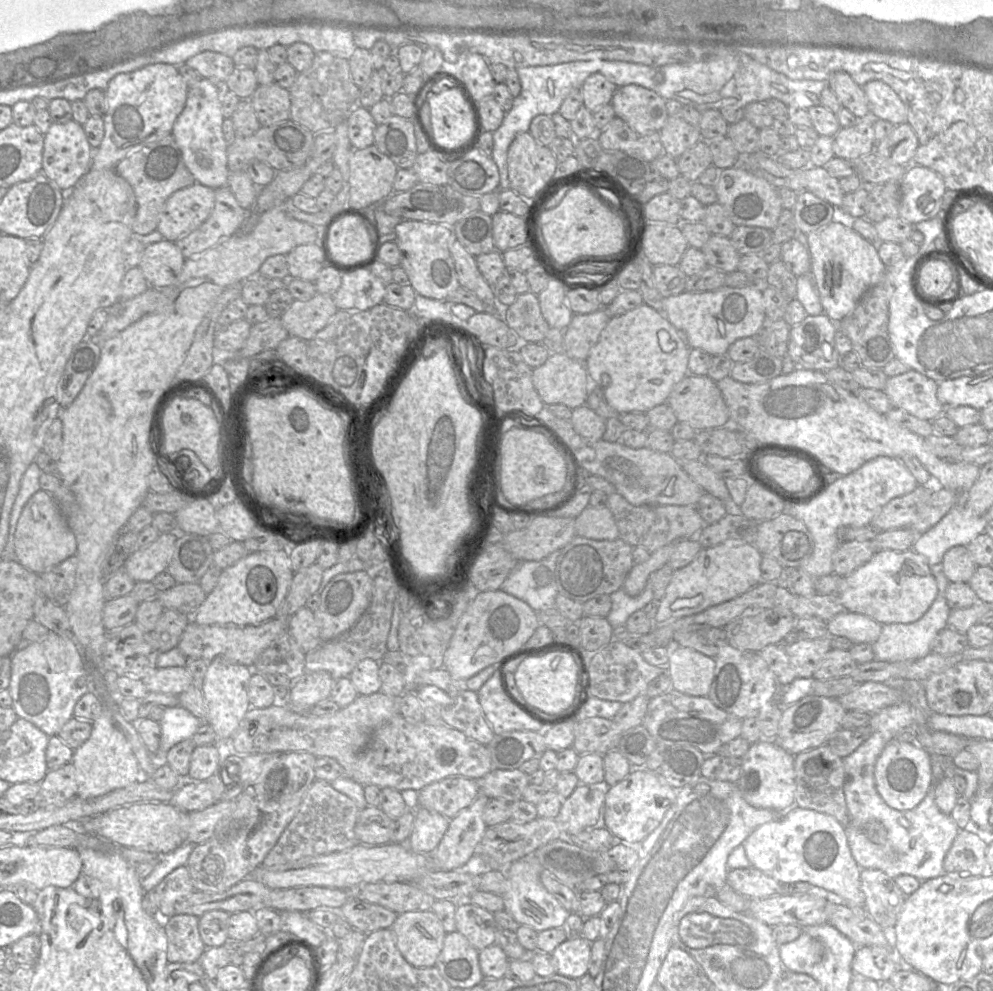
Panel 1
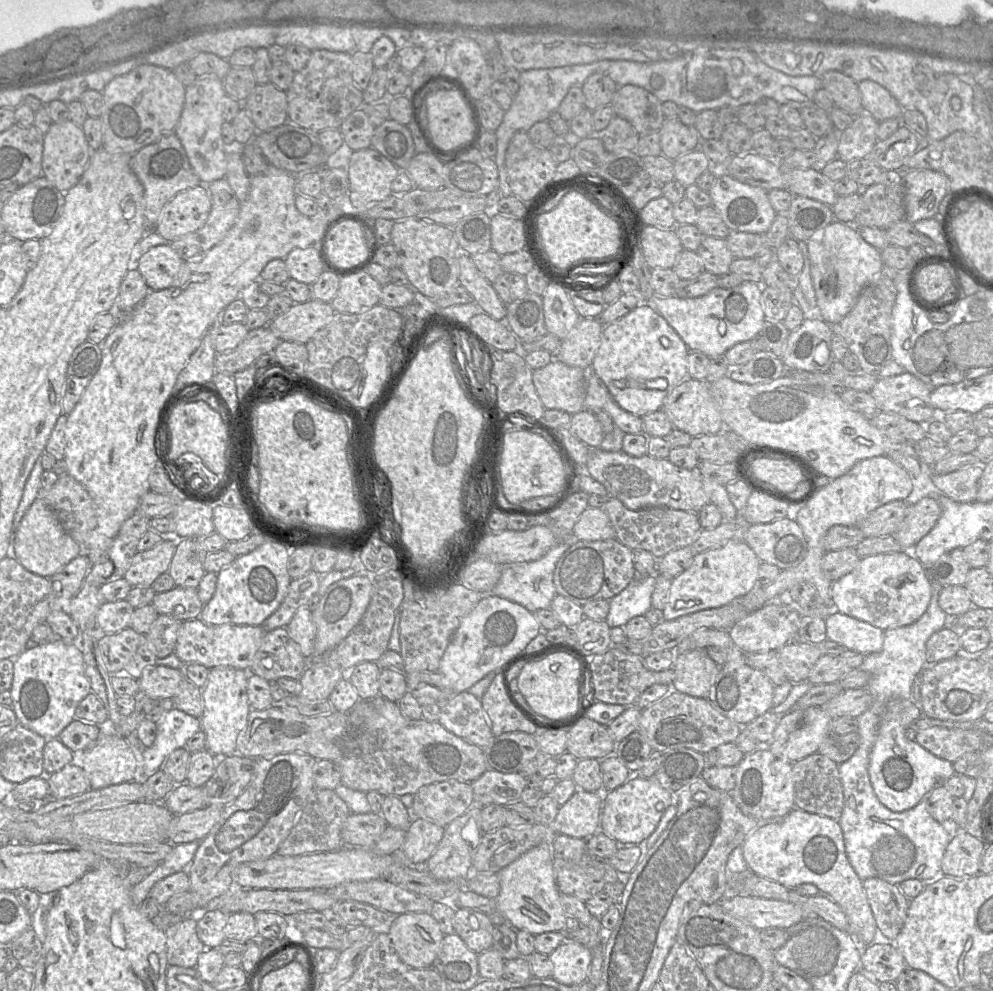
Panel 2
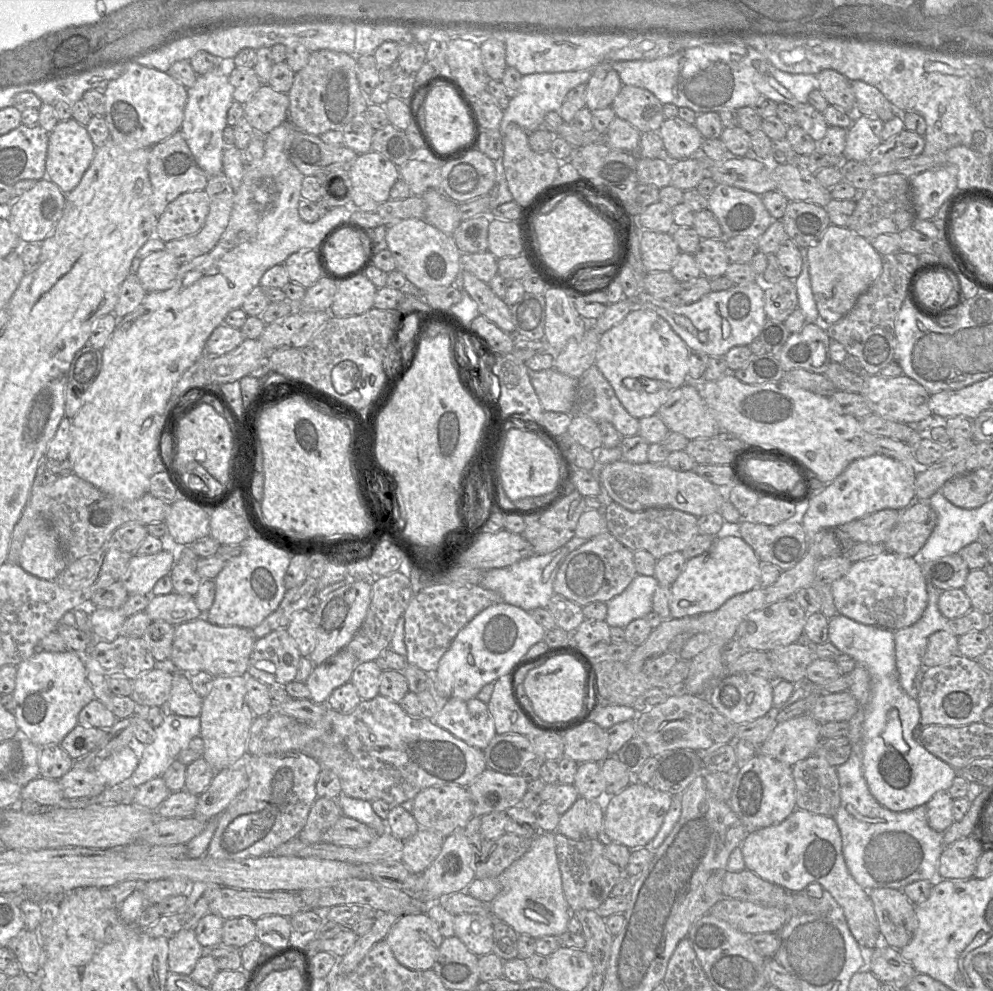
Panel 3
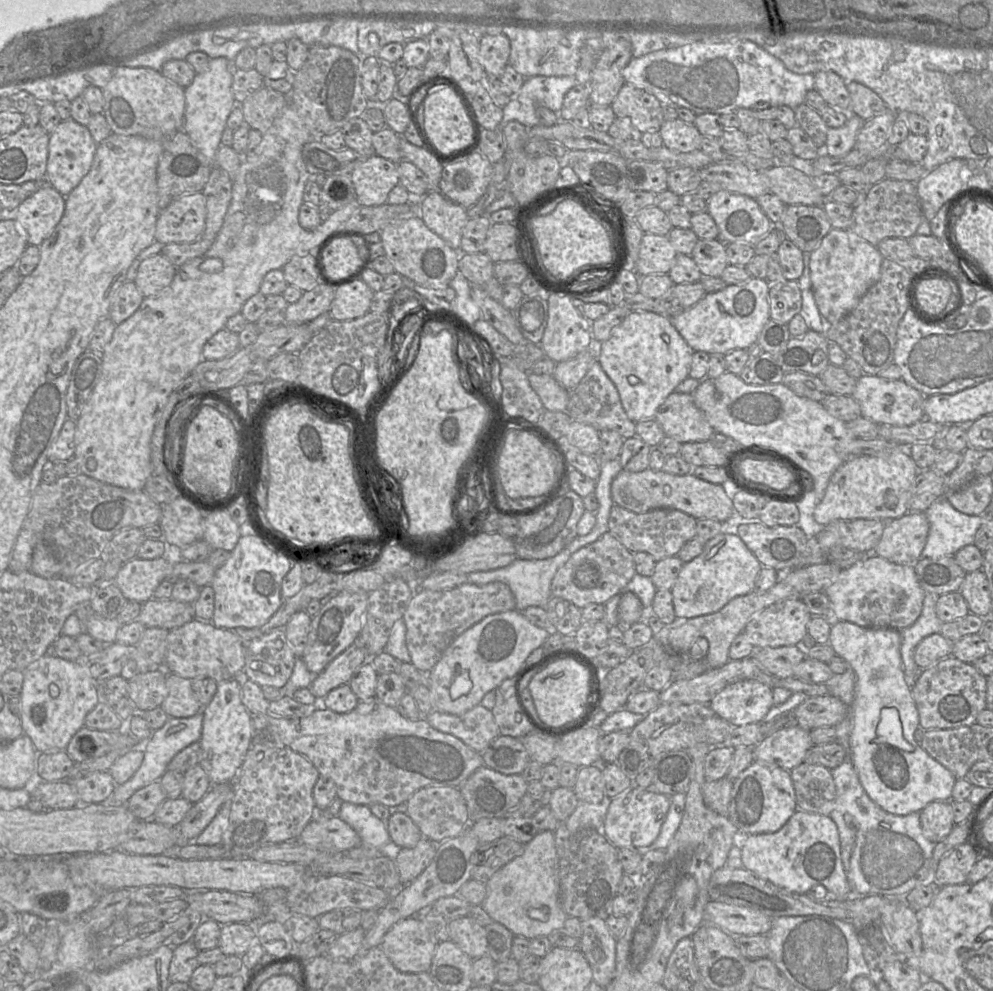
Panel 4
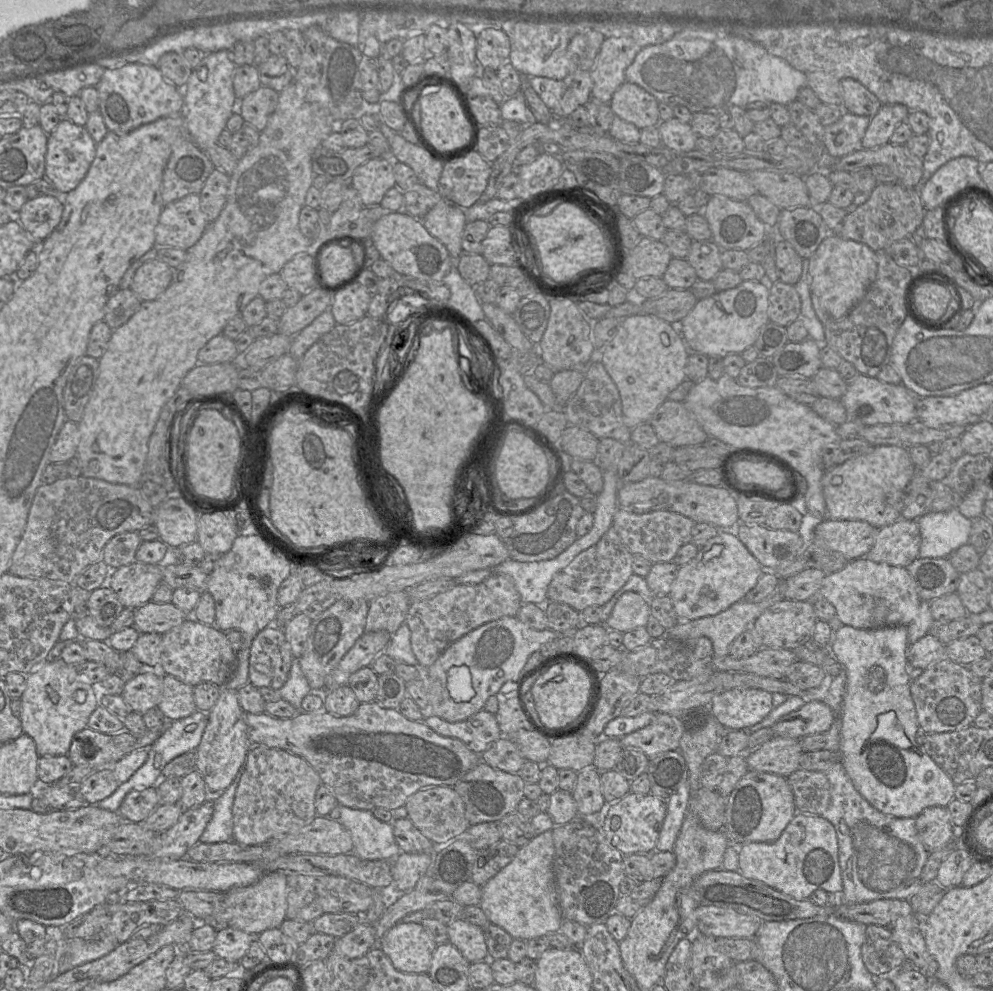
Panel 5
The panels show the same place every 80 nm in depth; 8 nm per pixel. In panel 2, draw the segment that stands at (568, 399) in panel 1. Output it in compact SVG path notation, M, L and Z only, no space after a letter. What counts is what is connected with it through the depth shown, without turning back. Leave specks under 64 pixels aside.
M556 358L546 366L533 370L533 384L545 409L563 410L571 415L583 410L587 371L569 366Z

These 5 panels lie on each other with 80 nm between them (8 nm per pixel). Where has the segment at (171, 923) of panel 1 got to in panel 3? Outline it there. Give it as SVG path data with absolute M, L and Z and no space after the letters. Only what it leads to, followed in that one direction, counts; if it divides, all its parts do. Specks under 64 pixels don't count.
M194 929L181 930L168 939L168 970L190 975L202 955Z

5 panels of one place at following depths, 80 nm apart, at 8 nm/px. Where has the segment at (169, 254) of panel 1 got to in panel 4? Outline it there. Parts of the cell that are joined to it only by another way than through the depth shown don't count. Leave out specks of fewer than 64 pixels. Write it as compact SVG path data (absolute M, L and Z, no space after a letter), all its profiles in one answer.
M159 253L140 263L134 282L144 297L150 297L167 289L175 274L176 267Z

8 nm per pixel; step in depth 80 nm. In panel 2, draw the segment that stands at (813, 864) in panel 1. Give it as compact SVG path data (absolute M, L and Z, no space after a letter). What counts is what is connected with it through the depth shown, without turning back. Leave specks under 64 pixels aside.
M795 807L781 820L759 825L745 839L742 850L749 870L758 876L788 888L810 883L820 892L830 894L847 916L847 932L862 947L867 947L878 939L878 927L863 881L848 860L839 821Z

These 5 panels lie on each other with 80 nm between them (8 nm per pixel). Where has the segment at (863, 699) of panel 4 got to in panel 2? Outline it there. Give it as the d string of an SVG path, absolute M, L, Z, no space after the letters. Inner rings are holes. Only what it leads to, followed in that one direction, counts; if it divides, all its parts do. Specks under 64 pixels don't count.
M836 612L825 618L827 639L847 650L864 655L879 652L884 642L884 631L871 624ZM910 700L891 702L878 729L873 745L868 773L879 801L893 812L902 812L916 806L936 785L944 785L955 774L953 764L936 757L916 741L908 740L905 730L923 714Z

